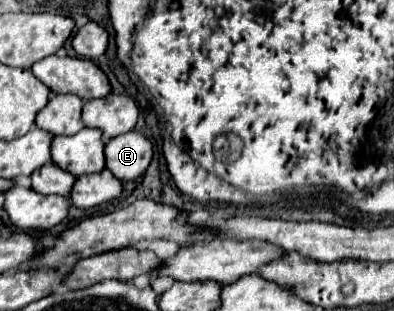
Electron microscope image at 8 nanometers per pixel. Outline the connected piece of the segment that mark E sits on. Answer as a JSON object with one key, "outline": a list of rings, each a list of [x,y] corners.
{"outline":[[[130,130],[128,134],[116,136],[106,144],[106,168],[120,180],[140,178],[152,162],[152,144],[138,132]]]}

